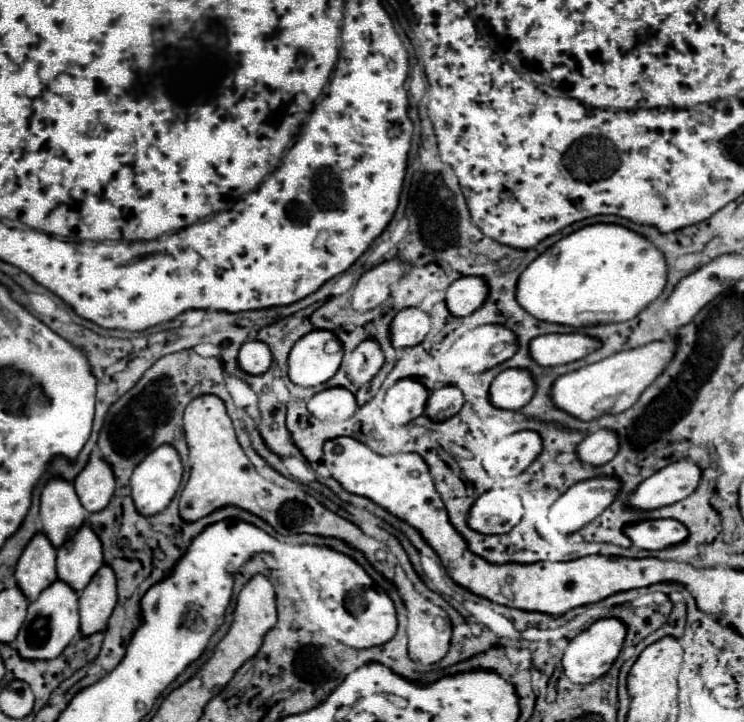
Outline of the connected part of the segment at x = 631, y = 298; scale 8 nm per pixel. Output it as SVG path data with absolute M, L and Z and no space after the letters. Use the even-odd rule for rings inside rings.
M589 224L561 238L521 274L517 302L531 316L565 326L625 322L659 298L667 282L661 250L619 224Z

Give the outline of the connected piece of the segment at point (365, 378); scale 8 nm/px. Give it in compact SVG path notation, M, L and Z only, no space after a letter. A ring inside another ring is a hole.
M363 340L349 358L347 376L353 384L365 384L379 372L383 362L385 358L381 346L375 340Z

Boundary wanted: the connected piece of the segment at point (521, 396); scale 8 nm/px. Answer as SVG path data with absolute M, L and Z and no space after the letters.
M509 368L495 376L489 388L489 400L497 408L521 410L535 394L535 380L525 368Z

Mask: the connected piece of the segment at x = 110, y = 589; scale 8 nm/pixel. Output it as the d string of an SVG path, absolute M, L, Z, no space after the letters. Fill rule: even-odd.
M103 564L97 576L79 592L79 614L81 614L81 634L89 636L93 632L105 630L107 618L117 604L117 580L115 572Z

